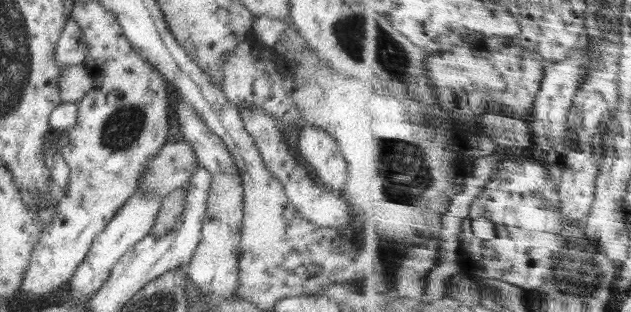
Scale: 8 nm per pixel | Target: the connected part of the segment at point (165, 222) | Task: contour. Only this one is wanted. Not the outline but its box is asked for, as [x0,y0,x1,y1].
[150,186,188,238]

